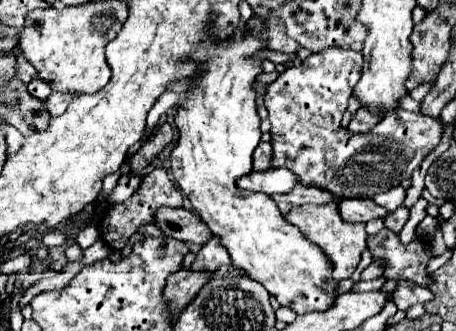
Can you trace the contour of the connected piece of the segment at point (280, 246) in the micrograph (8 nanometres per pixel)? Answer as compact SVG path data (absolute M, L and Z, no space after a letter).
M245 30L245 40L241 42L225 40L221 44L209 46L209 60L207 64L201 64L201 70L205 70L203 80L195 82L193 78L189 96L181 102L175 116L179 140L177 146L171 150L171 170L185 196L189 196L193 210L199 214L199 218L203 218L203 222L207 222L211 232L221 238L221 244L231 254L235 268L245 270L249 278L263 284L269 294L277 296L281 306L289 306L297 314L307 314L315 310L323 312L333 304L337 288L337 282L331 276L331 262L327 260L327 256L321 254L321 250L311 244L297 226L289 224L281 216L271 196L263 192L239 190L237 186L239 176L253 172L253 150L261 140L261 120L257 116L255 92L251 88L255 76L261 74L261 62L255 62L249 56L265 48L263 42L263 38L255 38L249 30Z

